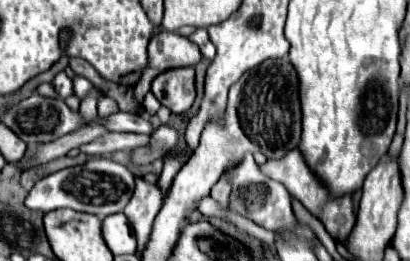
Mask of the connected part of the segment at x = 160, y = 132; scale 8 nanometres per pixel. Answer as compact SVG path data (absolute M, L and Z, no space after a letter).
M160 125L154 135L150 137L150 143L146 149L136 149L132 151L132 161L136 165L142 165L142 163L150 163L158 157L164 157L176 143L180 141L180 133L176 127L172 125Z

